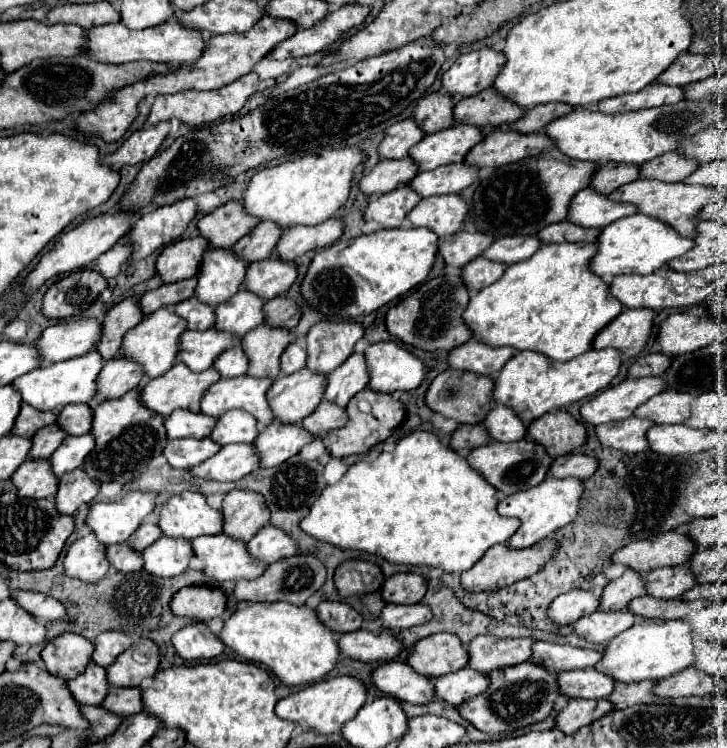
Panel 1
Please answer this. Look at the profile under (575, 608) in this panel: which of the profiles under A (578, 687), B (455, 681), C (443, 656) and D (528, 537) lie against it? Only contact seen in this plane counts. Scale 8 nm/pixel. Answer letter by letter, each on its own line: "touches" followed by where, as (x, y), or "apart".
A: apart
B: apart
C: apart
D: apart

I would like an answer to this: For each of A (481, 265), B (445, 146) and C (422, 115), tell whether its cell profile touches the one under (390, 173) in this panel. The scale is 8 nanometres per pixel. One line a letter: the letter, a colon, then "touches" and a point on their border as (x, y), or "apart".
A: apart
B: touches (414, 162)
C: apart

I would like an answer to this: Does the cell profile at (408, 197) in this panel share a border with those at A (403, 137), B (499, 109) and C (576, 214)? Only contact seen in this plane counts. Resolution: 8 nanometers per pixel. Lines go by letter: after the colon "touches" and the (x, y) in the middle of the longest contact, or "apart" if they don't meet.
A: apart
B: apart
C: apart

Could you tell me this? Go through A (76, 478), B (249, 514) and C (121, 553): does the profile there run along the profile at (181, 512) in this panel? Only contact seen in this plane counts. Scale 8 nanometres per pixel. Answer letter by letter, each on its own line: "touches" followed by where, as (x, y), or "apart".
A: apart
B: touches (222, 521)
C: apart

